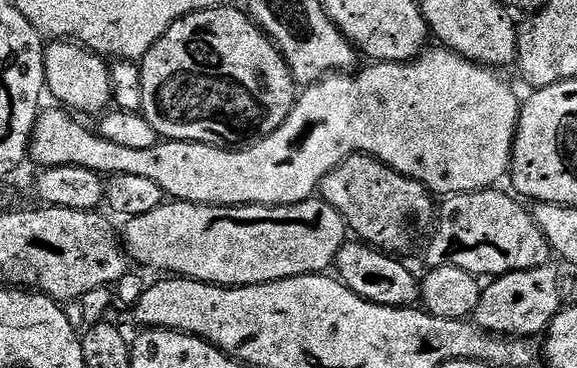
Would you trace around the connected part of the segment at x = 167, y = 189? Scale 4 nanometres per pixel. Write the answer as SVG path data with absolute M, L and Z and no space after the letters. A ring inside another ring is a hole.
M443 45L434 47L421 51L419 59L413 59L411 63L373 62L368 65L372 67L361 66L355 73L330 75L311 87L303 88L290 117L282 121L278 130L243 149L175 141L157 141L150 149L126 149L126 145L106 141L93 128L91 131L83 127L76 120L79 118L73 117L67 110L44 109L36 116L30 159L40 169L78 165L96 171L102 177L122 173L150 177L150 181L161 187L169 200L205 203L211 207L241 207L247 203L277 207L301 203L313 198L320 182L351 155L372 155L440 197L495 188L499 184L496 182L510 171L512 142L516 136L516 123L520 120L521 96L516 96L515 89L500 76L503 74L499 70L471 63Z

